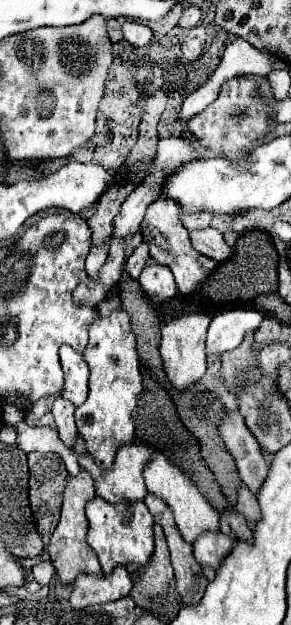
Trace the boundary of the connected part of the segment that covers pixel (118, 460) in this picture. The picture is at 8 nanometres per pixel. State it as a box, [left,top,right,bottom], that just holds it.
[73,437,153,503]

